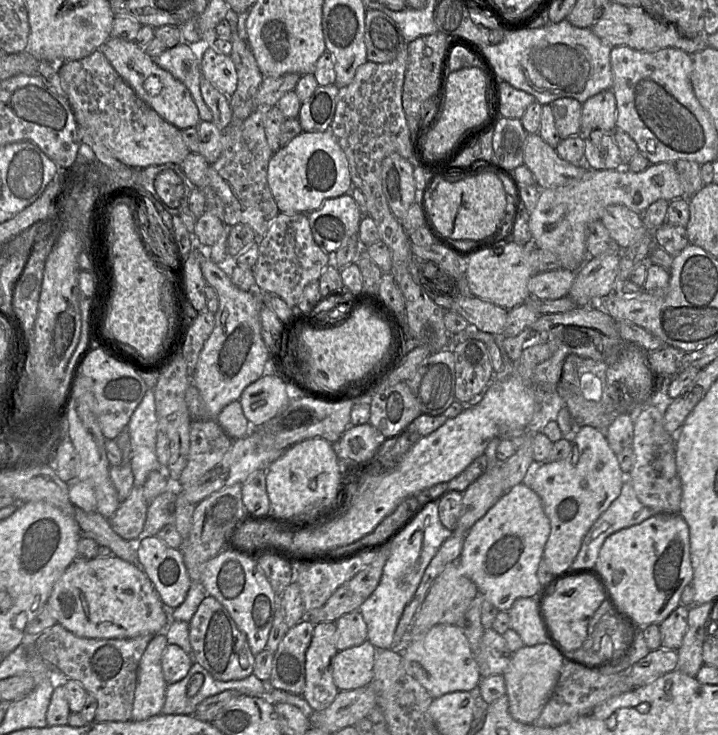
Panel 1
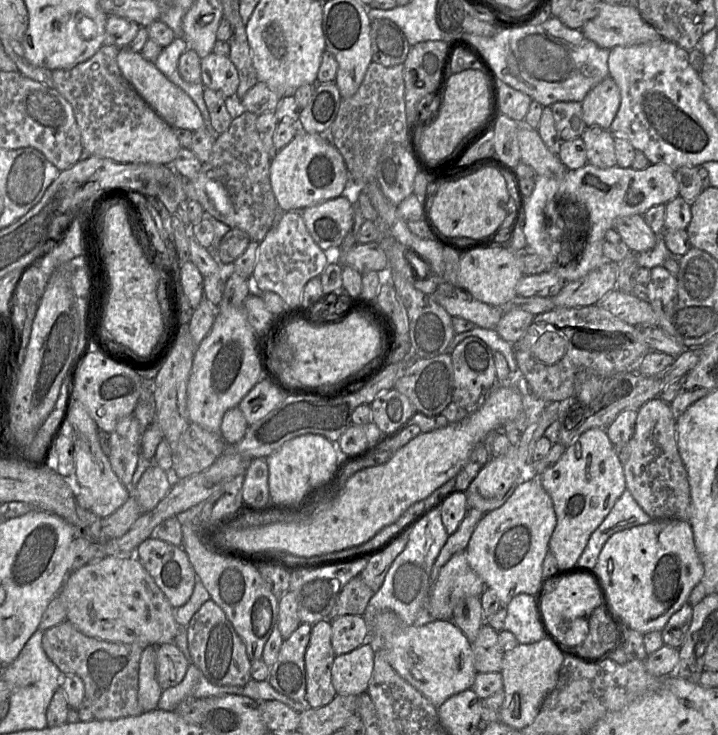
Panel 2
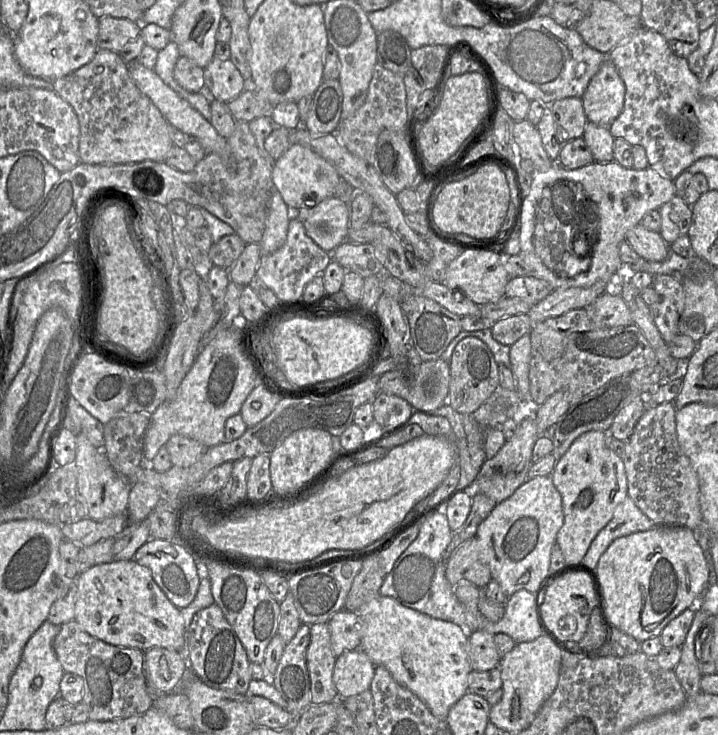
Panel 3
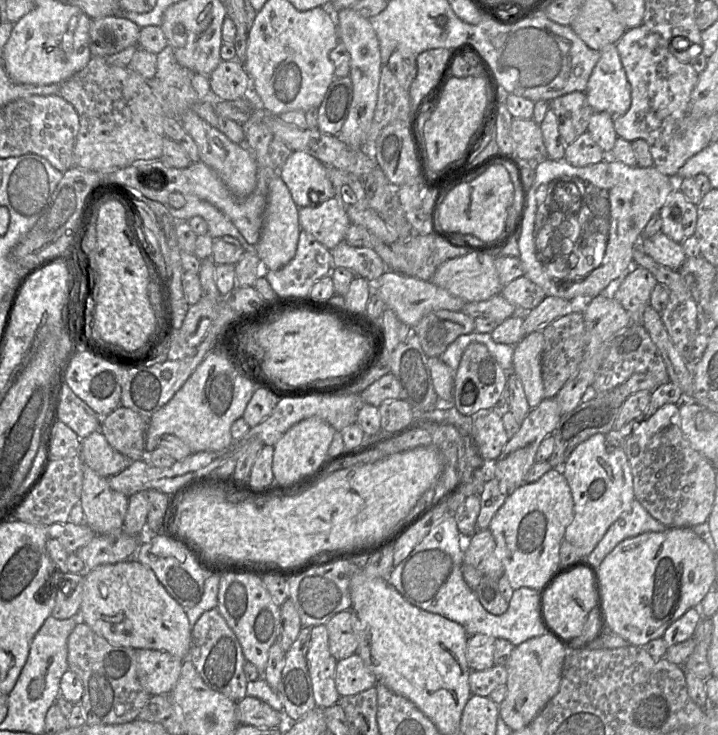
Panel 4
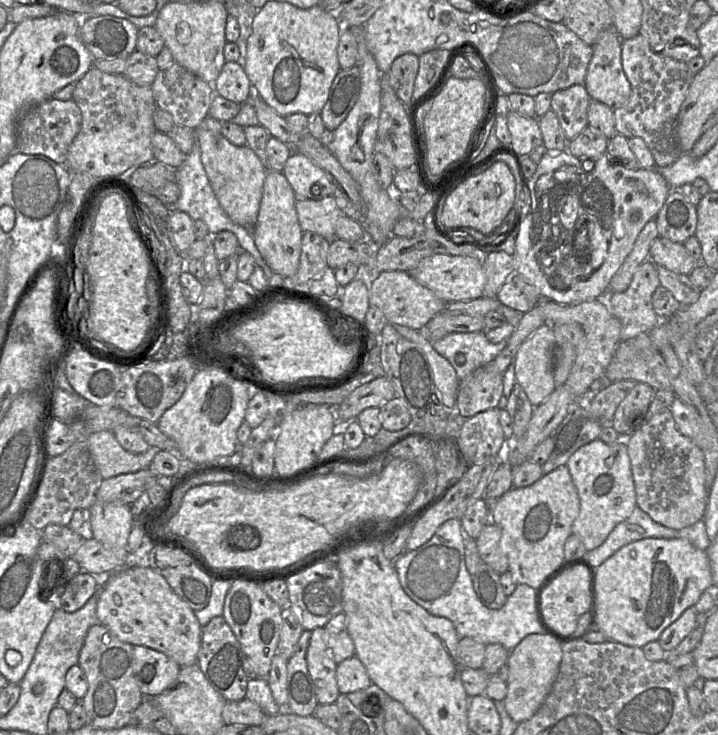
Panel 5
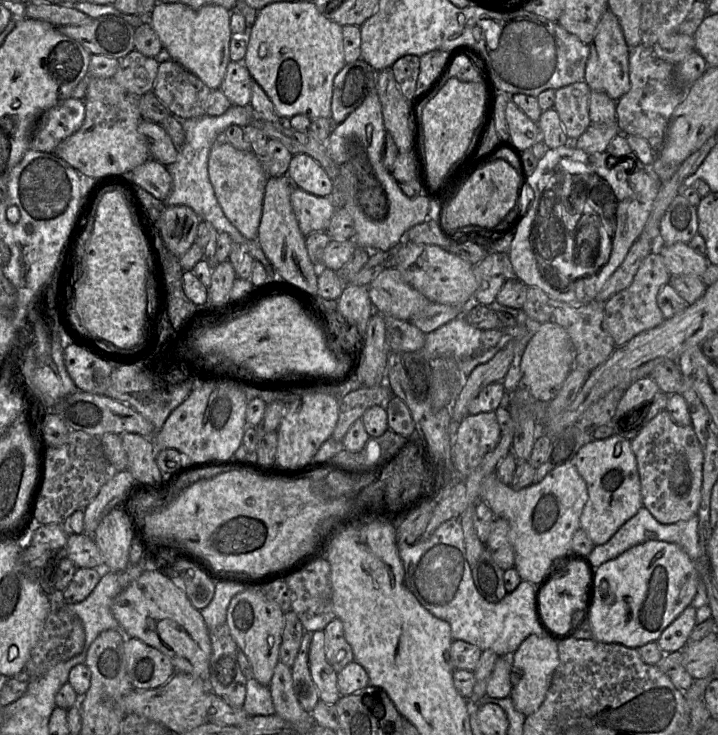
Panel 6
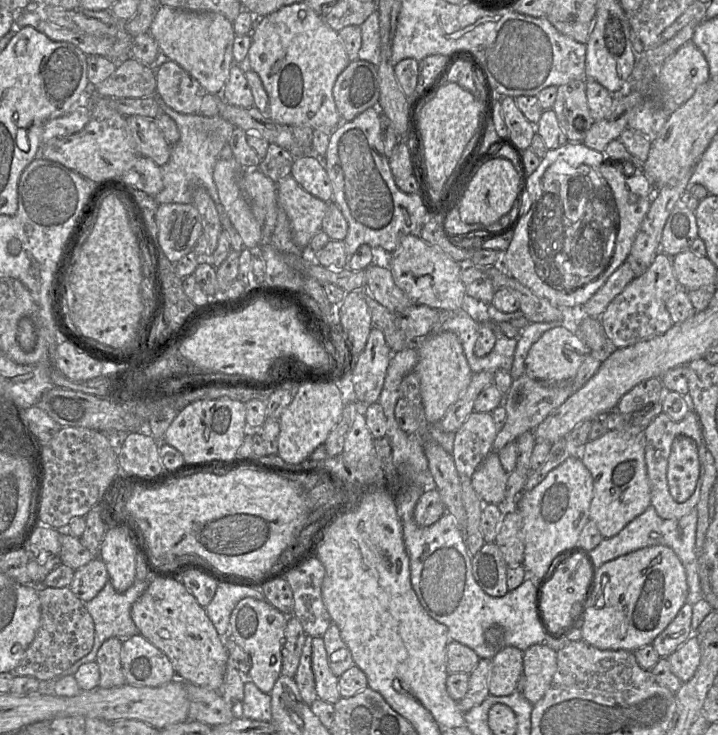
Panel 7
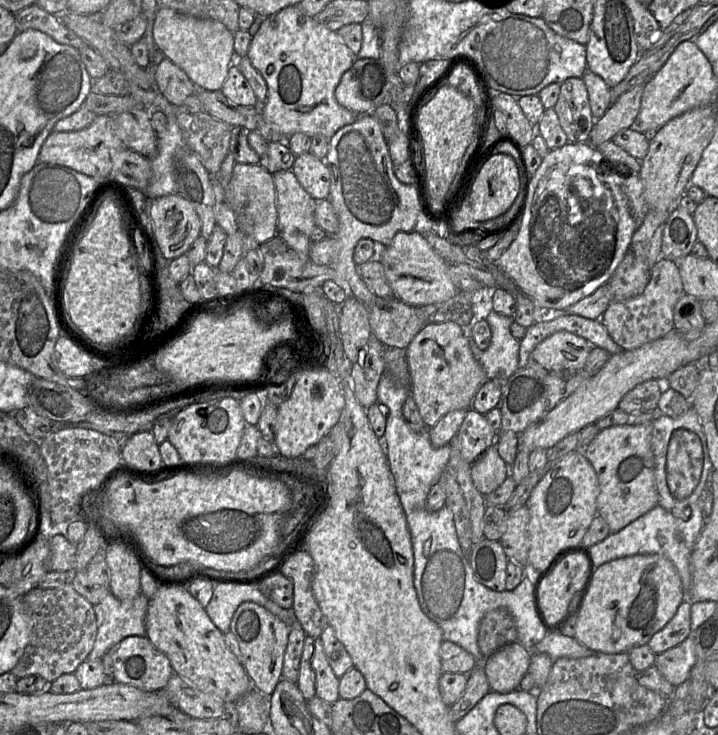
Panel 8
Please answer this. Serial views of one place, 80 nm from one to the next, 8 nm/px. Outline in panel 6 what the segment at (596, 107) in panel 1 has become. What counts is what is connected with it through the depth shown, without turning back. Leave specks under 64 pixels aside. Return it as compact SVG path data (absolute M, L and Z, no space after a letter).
M609 9L601 17L589 46L590 54L586 63L584 81L591 91L603 92L611 99L618 101L630 89L629 47L617 17Z

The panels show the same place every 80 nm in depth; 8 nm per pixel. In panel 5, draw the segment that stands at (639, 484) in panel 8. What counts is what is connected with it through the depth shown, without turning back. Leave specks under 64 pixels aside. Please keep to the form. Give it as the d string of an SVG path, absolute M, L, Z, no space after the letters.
M623 437L613 444L595 439L581 446L569 458L567 467L580 499L580 512L572 525L587 551L600 546L614 527L627 519L637 505L627 445Z

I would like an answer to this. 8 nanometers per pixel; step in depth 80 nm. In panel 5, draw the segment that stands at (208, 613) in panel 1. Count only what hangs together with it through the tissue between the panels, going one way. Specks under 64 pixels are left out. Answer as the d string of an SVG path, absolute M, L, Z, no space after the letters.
M222 615L212 618L202 627L197 664L211 686L227 702L239 702L246 698L248 678L242 668L242 661L241 645Z

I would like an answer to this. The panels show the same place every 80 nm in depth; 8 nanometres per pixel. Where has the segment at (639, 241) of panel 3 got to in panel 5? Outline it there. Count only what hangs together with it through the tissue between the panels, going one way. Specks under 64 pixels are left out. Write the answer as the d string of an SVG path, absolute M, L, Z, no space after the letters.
M656 238L650 247L650 260L677 274L690 275L699 265L689 254L684 244L666 238Z

